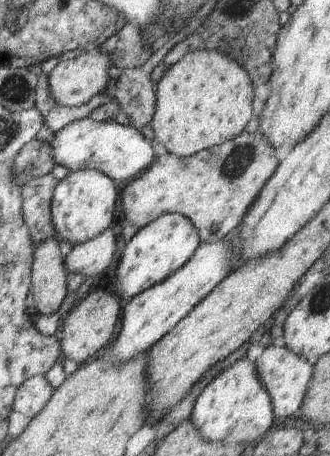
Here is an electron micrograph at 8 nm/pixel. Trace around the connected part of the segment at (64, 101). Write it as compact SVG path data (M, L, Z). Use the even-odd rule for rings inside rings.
M95 49L93 52L83 52L79 57L59 61L48 75L48 87L55 103L65 107L79 107L86 105L98 93L107 91L110 79L108 69L113 65L113 60L108 55L104 51Z

